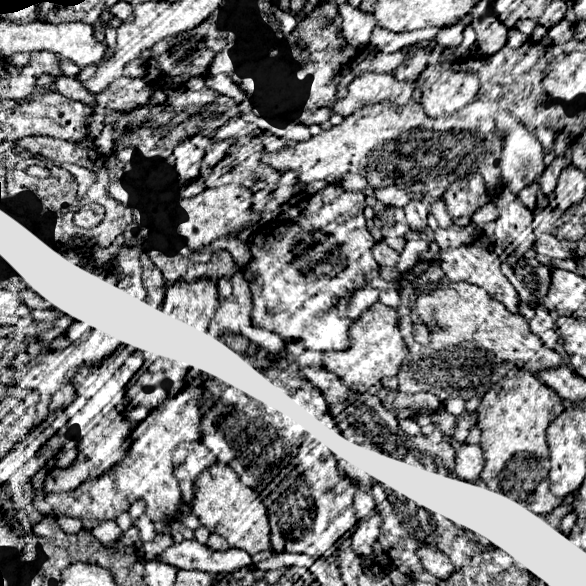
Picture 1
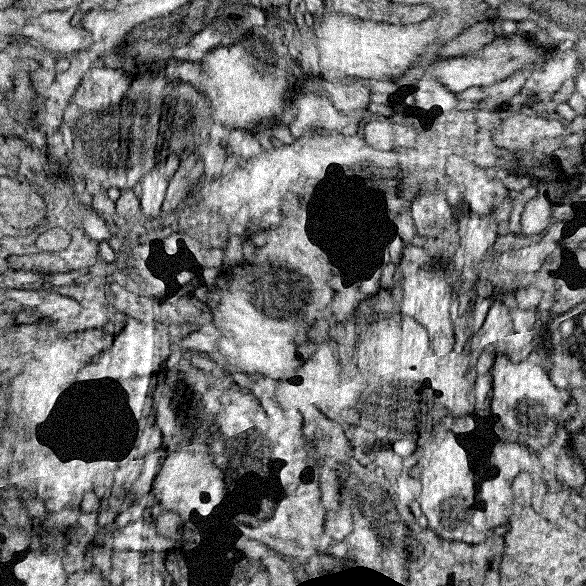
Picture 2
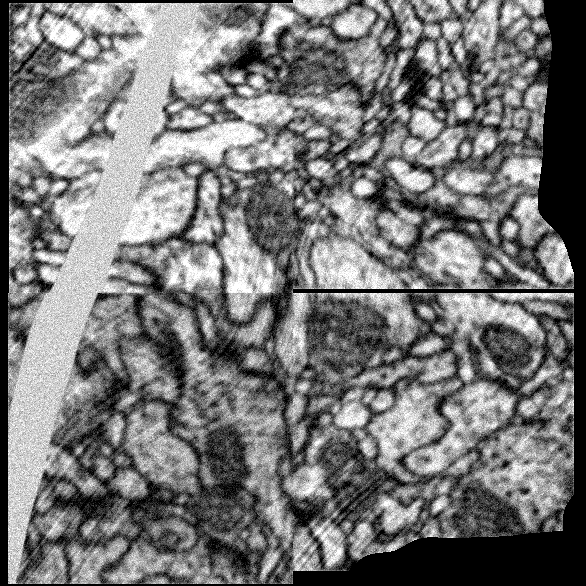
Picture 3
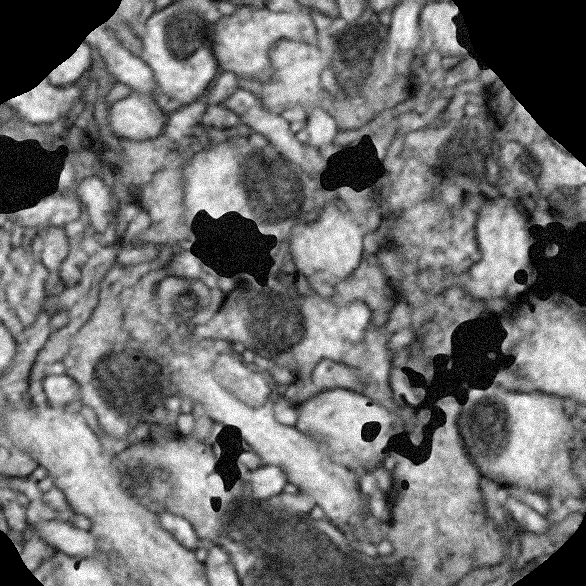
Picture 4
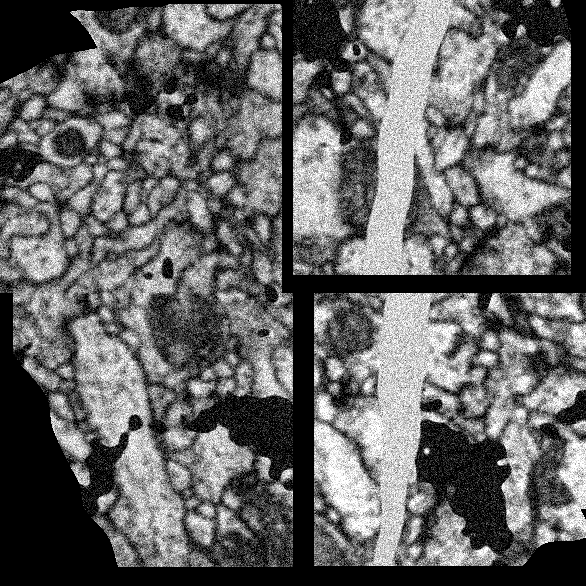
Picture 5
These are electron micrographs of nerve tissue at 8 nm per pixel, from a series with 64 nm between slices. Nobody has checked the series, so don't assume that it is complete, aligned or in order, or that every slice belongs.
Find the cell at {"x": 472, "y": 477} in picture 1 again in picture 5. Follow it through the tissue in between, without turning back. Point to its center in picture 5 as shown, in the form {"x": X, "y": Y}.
{"x": 455, "y": 142}

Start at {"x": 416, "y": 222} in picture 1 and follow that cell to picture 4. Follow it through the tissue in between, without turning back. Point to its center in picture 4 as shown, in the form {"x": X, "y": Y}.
{"x": 188, "y": 260}

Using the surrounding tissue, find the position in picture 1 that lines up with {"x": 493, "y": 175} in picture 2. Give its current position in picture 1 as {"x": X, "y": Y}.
{"x": 531, "y": 133}

